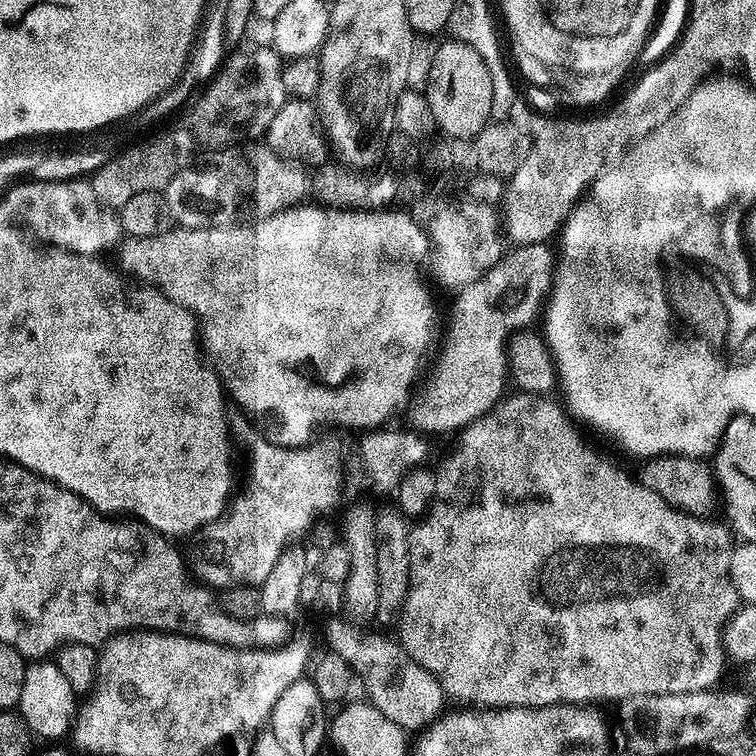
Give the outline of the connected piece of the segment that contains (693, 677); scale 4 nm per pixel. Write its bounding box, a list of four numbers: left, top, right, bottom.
[399,390,742,708]

